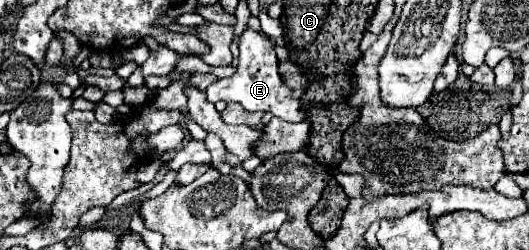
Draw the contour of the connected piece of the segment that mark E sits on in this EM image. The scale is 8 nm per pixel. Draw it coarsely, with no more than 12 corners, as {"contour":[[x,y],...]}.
{"contour":[[239,37],[239,65],[207,89],[211,103],[239,103],[299,123],[301,101],[279,79],[267,37]]}

